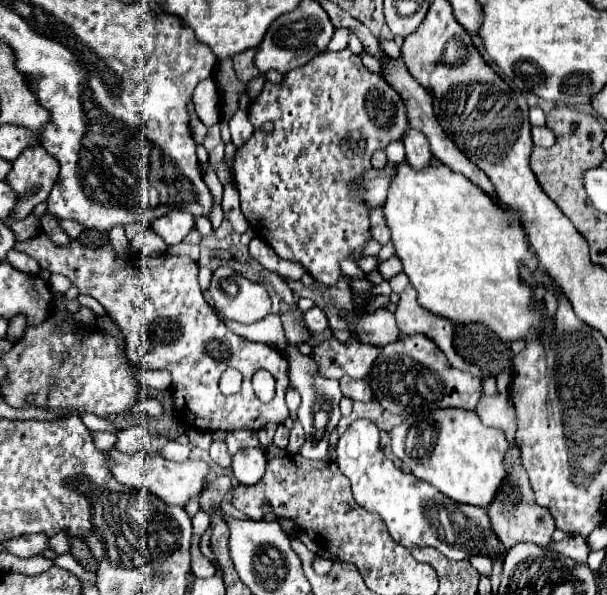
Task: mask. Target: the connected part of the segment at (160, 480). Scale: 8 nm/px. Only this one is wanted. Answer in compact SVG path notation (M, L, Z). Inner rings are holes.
M116 450L108 452L112 456L112 474L120 484L126 486L134 486L134 488L146 488L152 494L156 494L160 500L164 500L166 504L174 504L174 506L182 506L186 508L186 504L192 498L200 498L204 484L208 482L208 472L210 466L206 462L194 462L194 460L186 460L182 464L164 460L160 456L152 456L152 454L122 454Z

